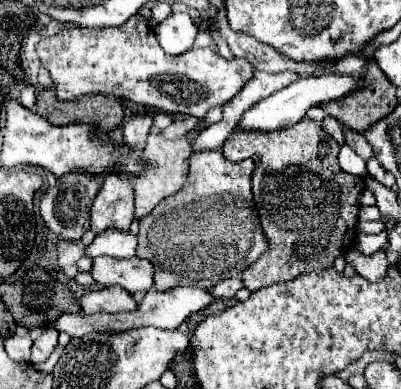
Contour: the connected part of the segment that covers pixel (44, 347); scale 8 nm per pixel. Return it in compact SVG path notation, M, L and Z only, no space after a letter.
M42 333L38 339L34 339L30 363L42 363L42 361L46 361L52 355L56 343L58 343L58 333Z

